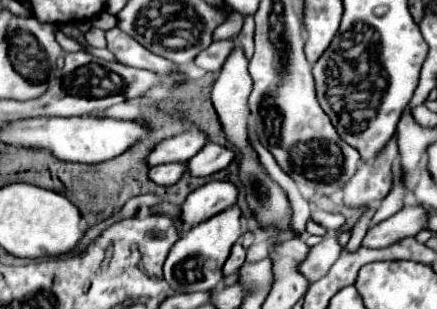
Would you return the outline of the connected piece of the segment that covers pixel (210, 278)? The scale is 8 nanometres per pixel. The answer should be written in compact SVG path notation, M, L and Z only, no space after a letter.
M232 206L222 214L216 214L210 220L190 228L190 232L172 246L166 258L164 264L166 282L174 288L174 292L200 292L200 290L216 288L224 278L222 266L230 254L230 248L240 236L242 236L242 228L240 228L238 206Z

